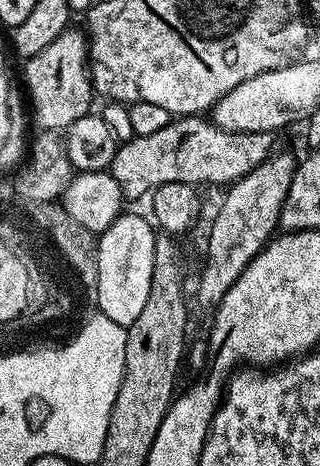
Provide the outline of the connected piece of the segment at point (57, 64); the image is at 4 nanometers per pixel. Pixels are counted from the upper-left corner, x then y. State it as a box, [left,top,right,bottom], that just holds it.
[23,27,92,131]

